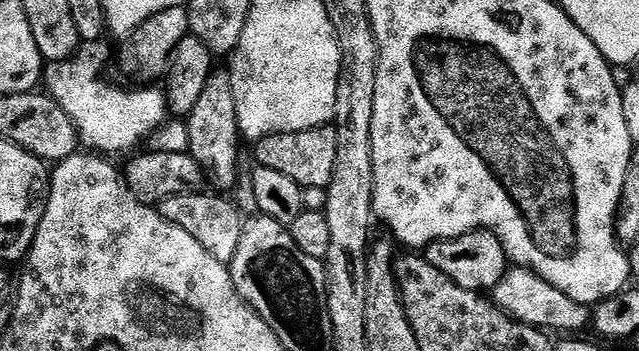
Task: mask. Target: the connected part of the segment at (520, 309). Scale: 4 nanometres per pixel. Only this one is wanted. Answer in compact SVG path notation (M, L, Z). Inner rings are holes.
M511 267L508 268L507 273L502 279L496 283L493 290L493 304L503 313L508 313L514 321L520 321L526 325L531 325L535 329L544 331L552 331L556 329L557 332L563 333L559 335L571 335L574 329L579 329L589 321L588 306L577 303L573 299L569 299L569 295L565 295L565 291L557 291L557 287L553 287L545 279L537 276L532 269L526 267Z

